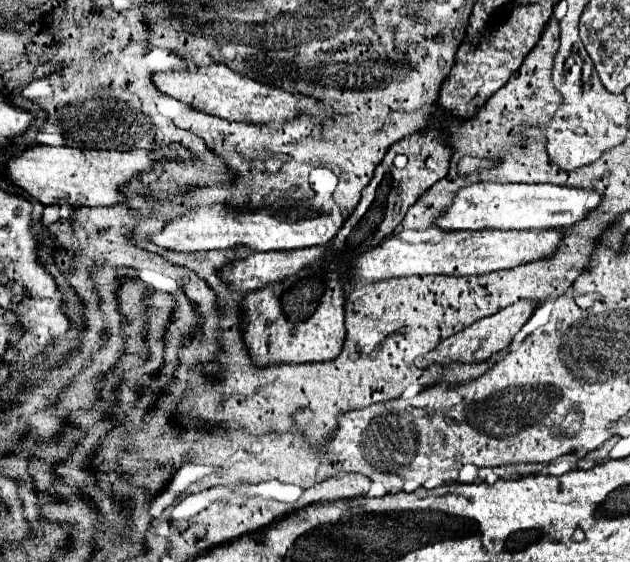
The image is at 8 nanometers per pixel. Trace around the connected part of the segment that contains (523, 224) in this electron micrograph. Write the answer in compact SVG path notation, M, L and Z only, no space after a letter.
M475 183L457 191L453 205L445 211L441 219L437 219L437 227L441 229L555 229L569 227L575 221L583 219L591 209L595 209L601 201L601 193L593 189L577 189L577 187L559 187L559 185L537 185L537 183Z

